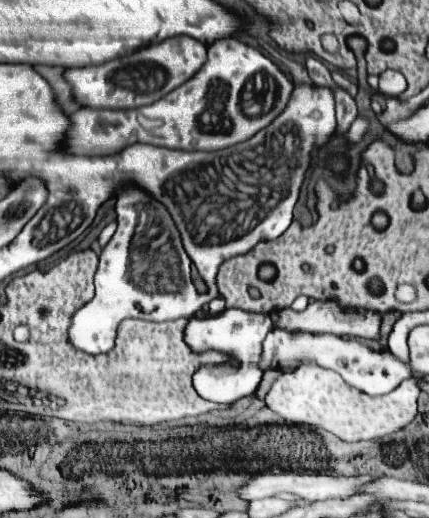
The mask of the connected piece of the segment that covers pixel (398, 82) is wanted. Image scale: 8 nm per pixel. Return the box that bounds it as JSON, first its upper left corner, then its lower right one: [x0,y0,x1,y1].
[379,69,407,96]

